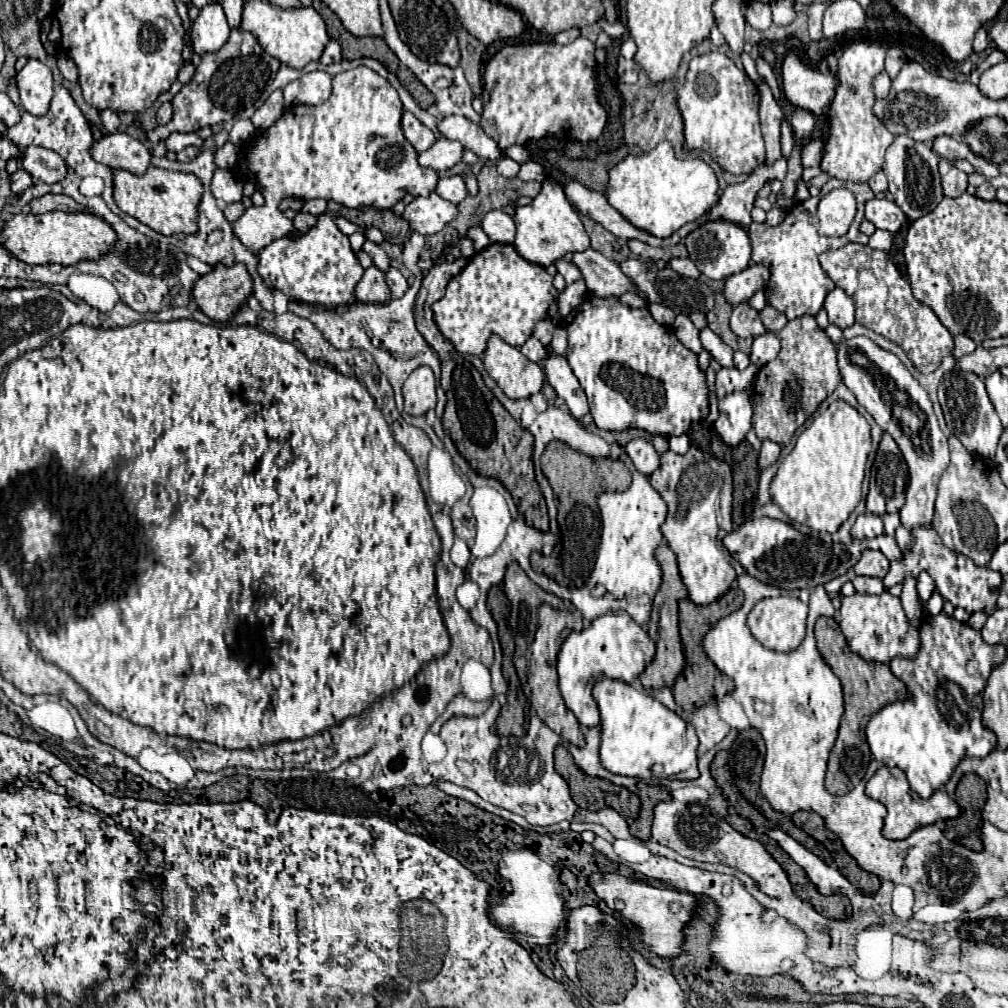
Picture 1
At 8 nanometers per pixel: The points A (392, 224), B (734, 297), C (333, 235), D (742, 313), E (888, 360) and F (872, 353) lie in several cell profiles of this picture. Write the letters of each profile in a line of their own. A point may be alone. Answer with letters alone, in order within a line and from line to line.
A
B
C
D
E F

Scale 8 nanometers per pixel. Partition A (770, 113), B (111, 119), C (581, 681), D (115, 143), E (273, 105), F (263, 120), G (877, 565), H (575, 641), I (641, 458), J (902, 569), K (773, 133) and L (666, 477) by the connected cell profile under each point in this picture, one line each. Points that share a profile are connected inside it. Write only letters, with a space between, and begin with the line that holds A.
A K
B
C H
D
E F
G
I
J
L

